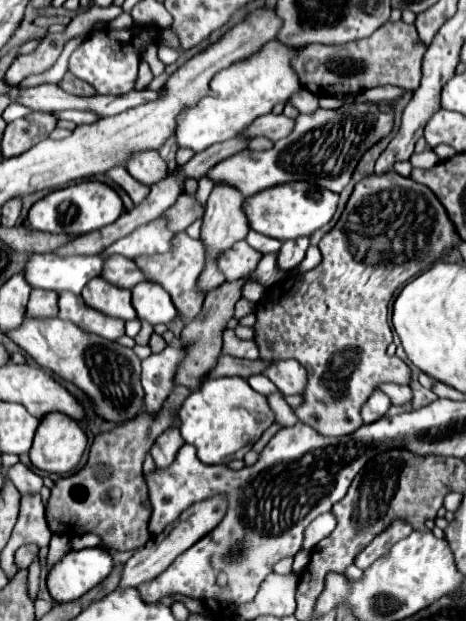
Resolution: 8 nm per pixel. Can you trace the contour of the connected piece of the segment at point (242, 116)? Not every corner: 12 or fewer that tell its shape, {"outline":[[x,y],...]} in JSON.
{"outline":[[272,40],[224,68],[180,114],[178,146],[202,152],[302,88],[298,48]]}

